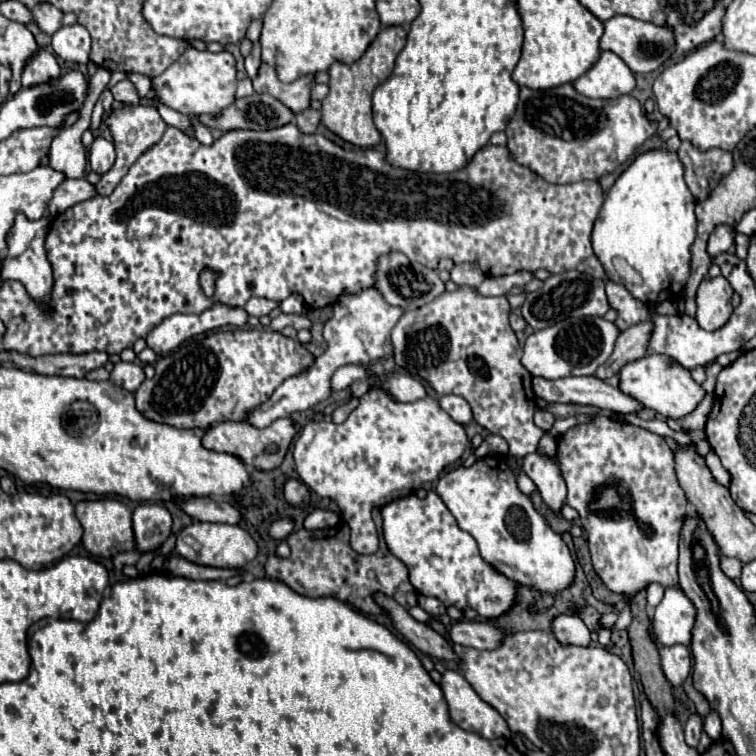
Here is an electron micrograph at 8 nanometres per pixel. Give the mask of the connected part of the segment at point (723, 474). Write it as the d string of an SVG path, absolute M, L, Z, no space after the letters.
M709 452L705 457L705 462L716 481L723 486L729 487L730 475L722 466L719 457L714 452Z

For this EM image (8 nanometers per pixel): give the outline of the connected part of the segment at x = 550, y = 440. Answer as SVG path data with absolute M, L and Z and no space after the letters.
M545 434L539 441L537 451L542 455L547 455L547 457L555 457L557 453L557 439Z

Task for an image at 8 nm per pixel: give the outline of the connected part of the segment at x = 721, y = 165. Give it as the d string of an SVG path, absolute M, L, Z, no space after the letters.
M689 141L679 147L679 159L685 165L685 181L697 201L705 201L719 181L733 171L733 153L723 149L701 151Z

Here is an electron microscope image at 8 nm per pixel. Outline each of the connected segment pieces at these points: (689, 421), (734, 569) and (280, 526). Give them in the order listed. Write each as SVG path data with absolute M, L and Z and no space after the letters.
M707 393L707 395L699 401L699 405L695 407L695 411L691 411L689 415L685 415L685 417L681 419L681 425L683 425L685 429L703 429L705 423L707 423L707 415L711 413L711 409L713 409L713 393Z
M721 557L721 569L732 580L739 579L743 563L739 559L731 559L731 557Z
M290 519L274 521L269 528L269 535L276 540L286 538L293 530L294 523Z

